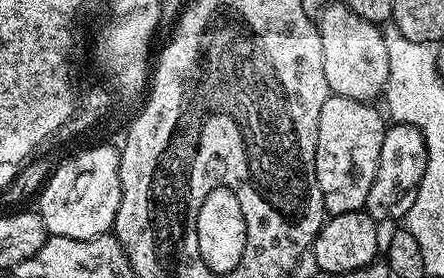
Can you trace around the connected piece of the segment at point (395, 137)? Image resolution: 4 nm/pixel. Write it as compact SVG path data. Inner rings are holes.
M393 122L384 132L378 173L374 173L374 185L370 185L370 193L363 206L370 218L377 221L403 220L410 213L410 205L414 205L414 197L418 197L422 177L426 173L427 160L426 141L419 127Z

